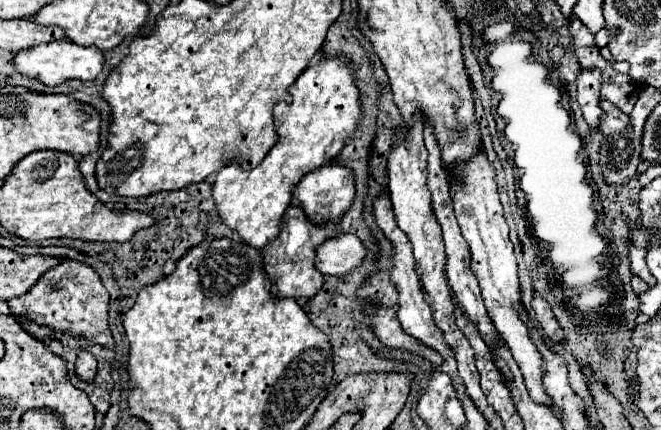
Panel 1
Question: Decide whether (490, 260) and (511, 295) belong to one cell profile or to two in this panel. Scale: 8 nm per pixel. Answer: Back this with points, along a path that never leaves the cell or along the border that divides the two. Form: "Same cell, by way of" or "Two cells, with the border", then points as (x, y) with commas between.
Same cell, by way of (501, 277)

